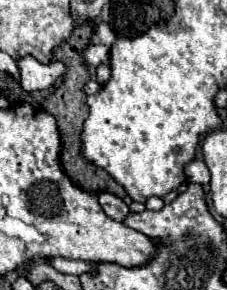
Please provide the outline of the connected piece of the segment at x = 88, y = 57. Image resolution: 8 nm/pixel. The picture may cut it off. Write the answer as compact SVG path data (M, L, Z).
M88 44L82 50L82 58L84 62L88 62L90 66L98 66L98 64L110 64L110 56L108 56L108 46L102 44Z

